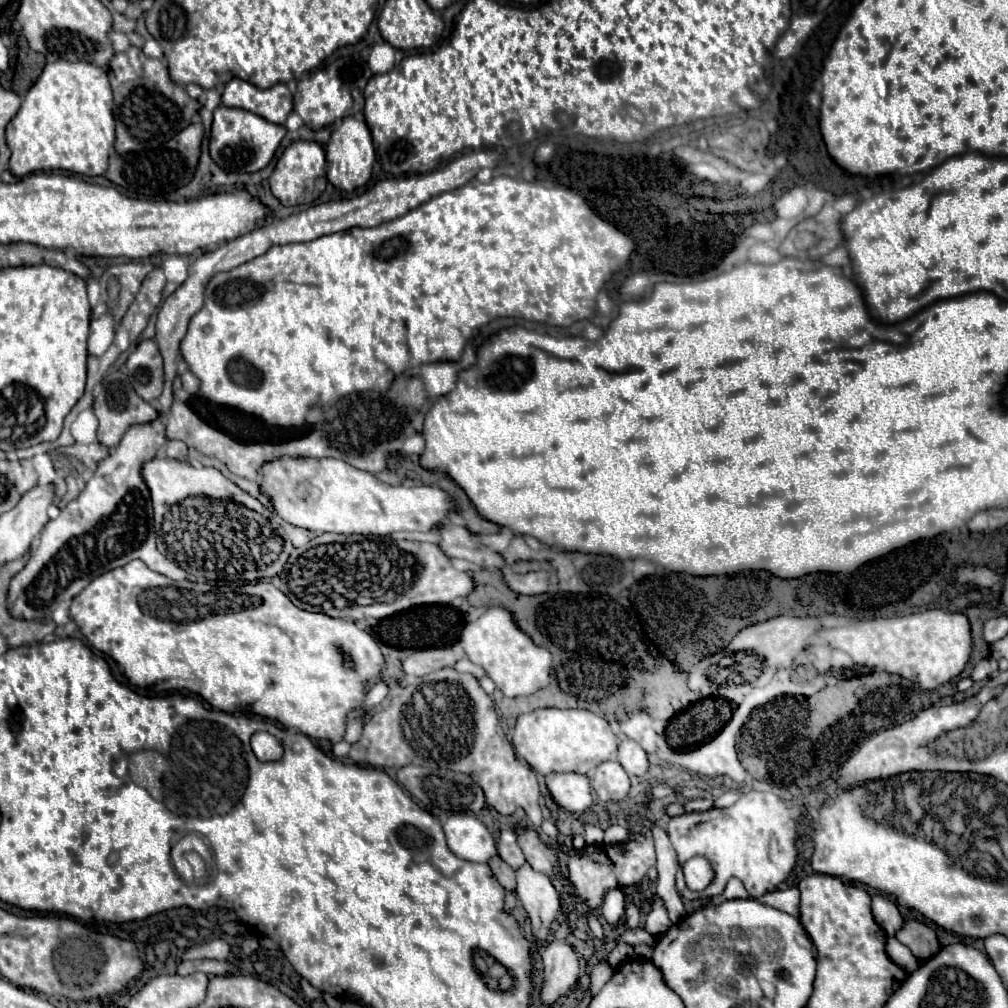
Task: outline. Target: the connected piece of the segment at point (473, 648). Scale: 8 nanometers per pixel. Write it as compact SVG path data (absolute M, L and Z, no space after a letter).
M489 608L475 622L467 624L461 632L461 646L467 658L481 666L495 686L509 698L529 696L549 684L551 654L545 648L531 644L531 638L515 628L515 622L503 612L503 608Z

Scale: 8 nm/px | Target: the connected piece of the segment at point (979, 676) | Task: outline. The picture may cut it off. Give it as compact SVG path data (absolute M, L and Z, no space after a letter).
M983 658L971 672L971 680L983 680L987 676L991 676L993 672L997 672L997 662L993 658Z

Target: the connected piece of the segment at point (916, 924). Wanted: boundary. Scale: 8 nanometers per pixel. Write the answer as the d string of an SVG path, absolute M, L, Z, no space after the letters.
M919 920L905 922L895 932L895 938L901 944L905 944L907 948L911 948L911 952L917 960L927 960L927 958L935 956L935 952L939 952L939 948L941 948L941 944L935 936L935 930Z

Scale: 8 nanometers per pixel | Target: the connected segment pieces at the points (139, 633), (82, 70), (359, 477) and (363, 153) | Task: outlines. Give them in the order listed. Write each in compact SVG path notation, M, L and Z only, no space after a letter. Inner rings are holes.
M133 560L121 568L115 568L111 572L105 572L103 576L97 576L95 580L91 580L91 584L79 592L79 596L73 598L71 608L69 608L69 618L77 624L77 628L81 630L81 634L89 640L89 644L93 648L97 648L99 652L107 654L109 658L113 658L119 668L123 670L123 674L131 680L131 684L135 686L163 686L163 690L189 690L199 694L203 700L207 700L211 706L223 710L223 712L237 712L243 708L249 708L253 714L263 716L263 718L271 718L271 720L279 720L285 728L297 728L299 732L303 732L305 736L309 736L311 740L319 740L319 738L329 738L331 742L339 742L343 738L345 732L345 716L349 710L357 708L365 694L369 692L369 688L377 682L377 678L381 676L381 666L383 666L383 656L379 646L375 644L375 640L359 630L355 626L355 622L349 620L335 620L331 616L323 616L323 614L313 614L313 612L303 612L299 608L295 608L291 604L291 600L287 600L287 596L283 596L283 592L279 592L273 584L265 584L265 582L257 582L257 584L247 584L247 586L235 586L229 588L225 584L207 584L207 582L175 582L159 572L149 570L141 560ZM337 648L347 650L353 660L357 664L361 664L361 674L355 670L347 670L343 668L341 662L341 654Z
M59 58L47 62L37 82L29 88L21 108L7 124L7 146L11 150L9 172L14 176L25 176L29 172L69 170L83 176L101 176L107 170L109 152L115 142L115 118L113 118L113 92L107 72L91 62L69 62Z
M281 456L265 462L259 472L263 476L259 492L269 498L275 516L311 532L377 536L391 532L429 532L453 512L447 492L437 486L391 486L335 458Z
M355 116L343 118L331 132L331 140L325 146L325 152L327 152L327 178L333 186L341 190L355 190L367 184L367 180L371 178L375 148L371 140L371 130L363 118L355 118Z

